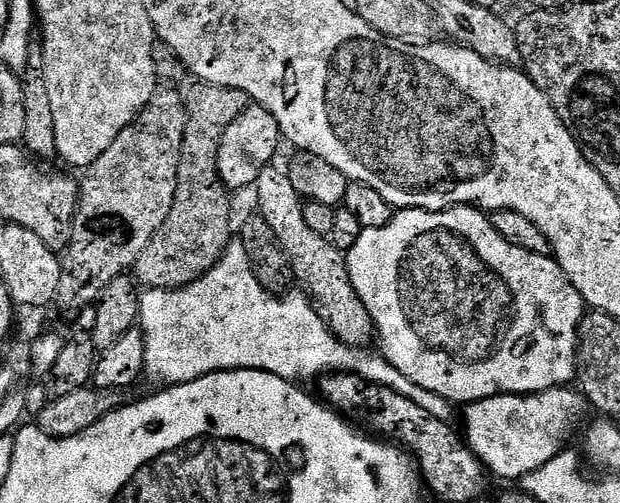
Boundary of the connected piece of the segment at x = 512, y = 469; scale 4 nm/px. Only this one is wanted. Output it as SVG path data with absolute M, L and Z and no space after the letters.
M562 387L528 395L500 394L478 400L463 409L464 442L493 477L519 481L565 449L566 440L579 420L589 413L590 407L580 392Z

